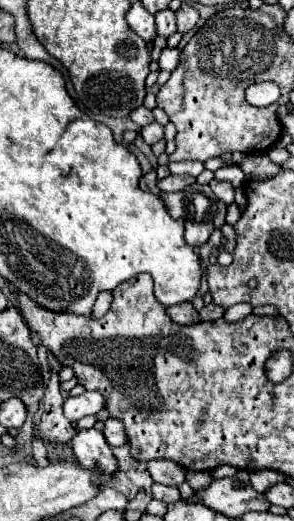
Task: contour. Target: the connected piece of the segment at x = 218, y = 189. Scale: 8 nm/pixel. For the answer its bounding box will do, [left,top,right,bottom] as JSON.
[208,180,234,204]

